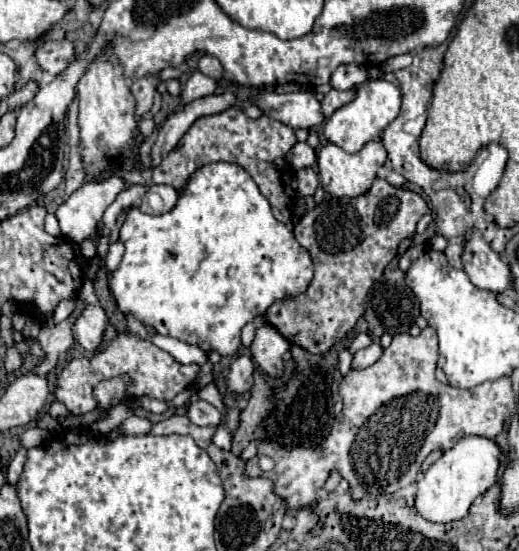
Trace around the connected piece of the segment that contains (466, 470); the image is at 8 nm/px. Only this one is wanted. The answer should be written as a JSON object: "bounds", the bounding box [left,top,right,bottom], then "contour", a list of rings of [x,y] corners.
{"bounds":[413,436,501,522],"contour":[[[467,436],[447,450],[425,474],[417,480],[417,494],[413,510],[429,522],[453,522],[461,520],[475,498],[479,498],[491,484],[497,482],[501,450],[483,436]]]}

